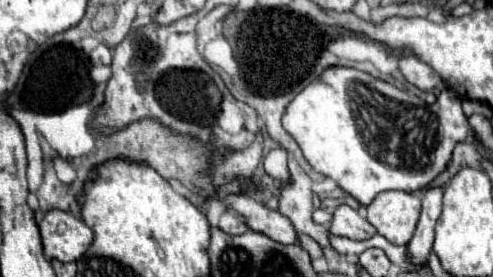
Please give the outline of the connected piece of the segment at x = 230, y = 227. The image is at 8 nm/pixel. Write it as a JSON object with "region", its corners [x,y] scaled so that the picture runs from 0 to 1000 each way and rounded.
{"region":[[[458,762],[450,783],[446,783],[446,805],[442,819],[454,834],[454,841],[467,841],[467,848],[491,848],[499,834],[499,812],[491,812],[491,798],[483,798],[483,783],[475,783],[475,769]]]}

